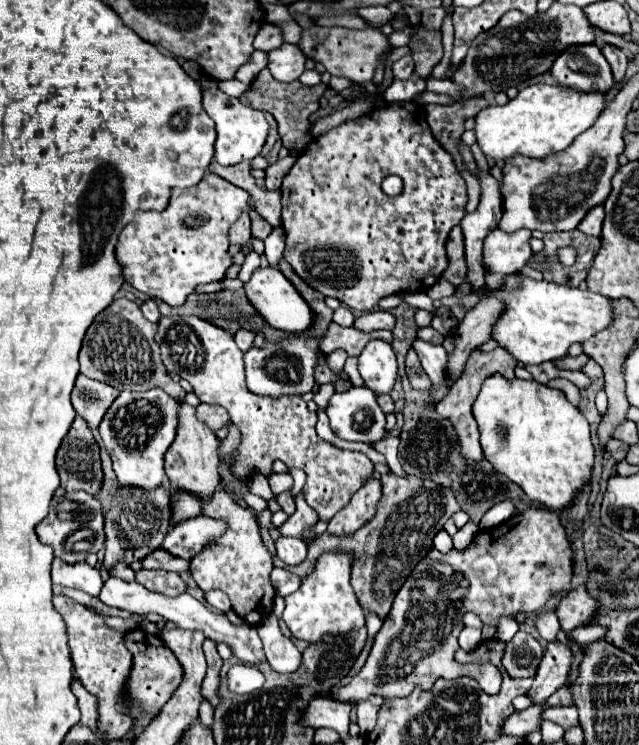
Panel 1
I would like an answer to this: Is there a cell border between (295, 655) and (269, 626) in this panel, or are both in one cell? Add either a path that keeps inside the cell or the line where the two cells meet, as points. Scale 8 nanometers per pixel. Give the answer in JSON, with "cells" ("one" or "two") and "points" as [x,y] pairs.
{"cells":"one","points":[[283,640]]}

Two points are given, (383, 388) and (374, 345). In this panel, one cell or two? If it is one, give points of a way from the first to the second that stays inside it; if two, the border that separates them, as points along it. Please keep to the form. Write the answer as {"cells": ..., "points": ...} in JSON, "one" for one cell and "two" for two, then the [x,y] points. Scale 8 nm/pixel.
{"cells":"one","points":[[388,368]]}

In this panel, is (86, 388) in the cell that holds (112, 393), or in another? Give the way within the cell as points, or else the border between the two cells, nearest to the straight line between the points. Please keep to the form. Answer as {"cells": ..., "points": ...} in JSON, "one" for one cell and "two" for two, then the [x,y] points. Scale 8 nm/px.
{"cells":"one","points":[[99,387]]}

